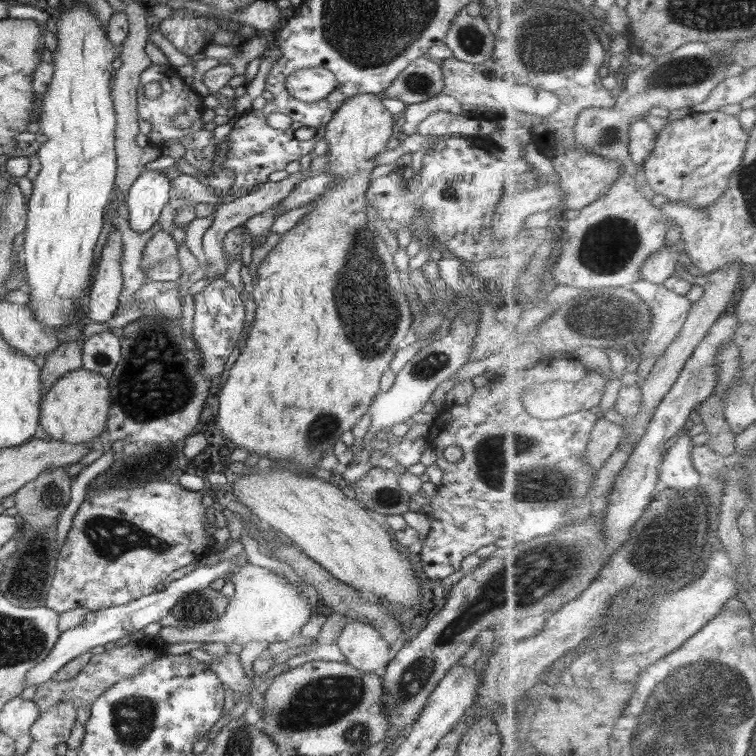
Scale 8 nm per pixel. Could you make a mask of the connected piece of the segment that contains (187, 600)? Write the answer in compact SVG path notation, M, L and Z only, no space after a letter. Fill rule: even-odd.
M206 587L185 594L171 610L186 627L220 618L226 611L231 597L225 597L222 591Z

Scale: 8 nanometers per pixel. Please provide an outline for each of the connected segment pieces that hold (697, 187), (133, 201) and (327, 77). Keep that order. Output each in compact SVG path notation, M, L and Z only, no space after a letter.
M721 111L695 112L684 118L669 121L666 128L659 133L657 147L652 156L645 162L644 170L656 197L666 201L690 201L694 208L708 208L715 205L728 191L734 172L741 168L749 150L752 132L742 128L738 115Z
M146 170L134 181L126 195L130 228L146 232L159 222L170 198L172 172Z
M323 67L298 69L286 77L286 90L302 102L318 102L336 89L337 79Z

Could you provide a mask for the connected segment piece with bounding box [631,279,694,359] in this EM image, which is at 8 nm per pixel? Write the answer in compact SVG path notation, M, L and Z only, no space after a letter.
M642 279L635 286L631 287L652 307L655 314L654 324L648 337L642 342L645 343L643 349L643 359L648 356L664 356L667 348L673 343L673 340L678 338L685 324L688 322L691 310L694 308L694 302L688 294L677 294L674 290L666 289L664 284L655 283L651 280Z

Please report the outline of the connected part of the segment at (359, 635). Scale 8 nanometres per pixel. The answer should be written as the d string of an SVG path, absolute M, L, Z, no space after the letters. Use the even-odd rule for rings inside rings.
M351 619L342 627L336 644L343 652L346 663L379 677L387 671L393 655L378 630L358 619Z

